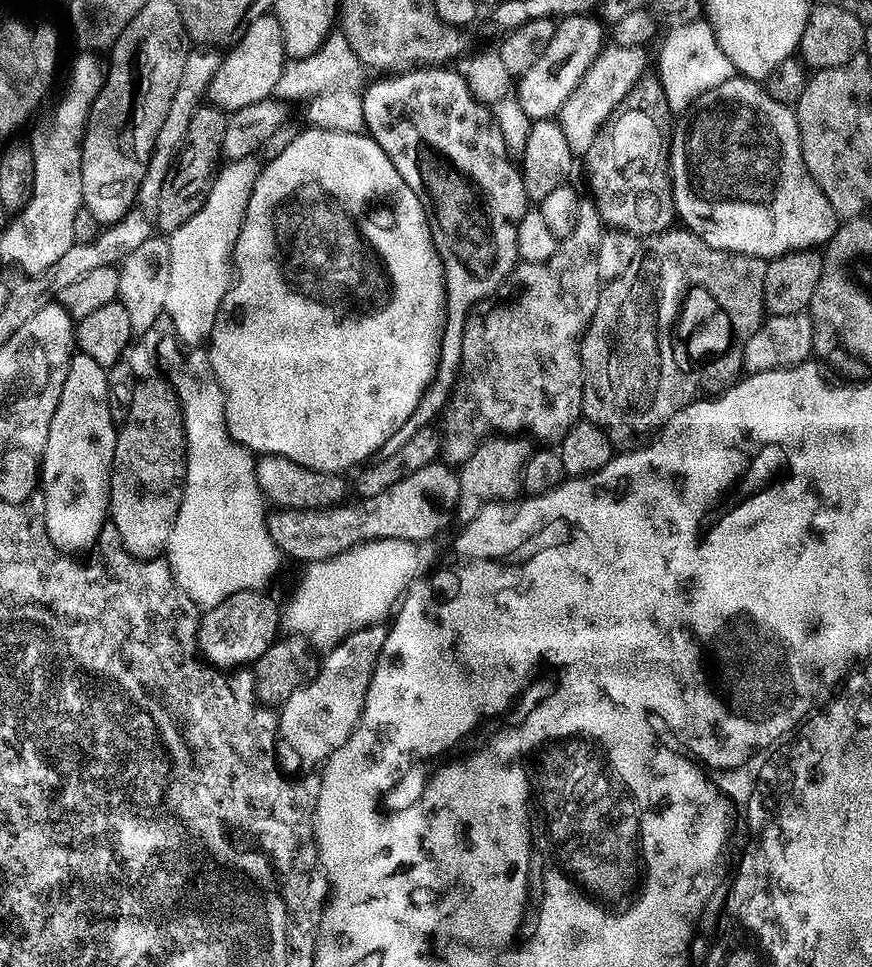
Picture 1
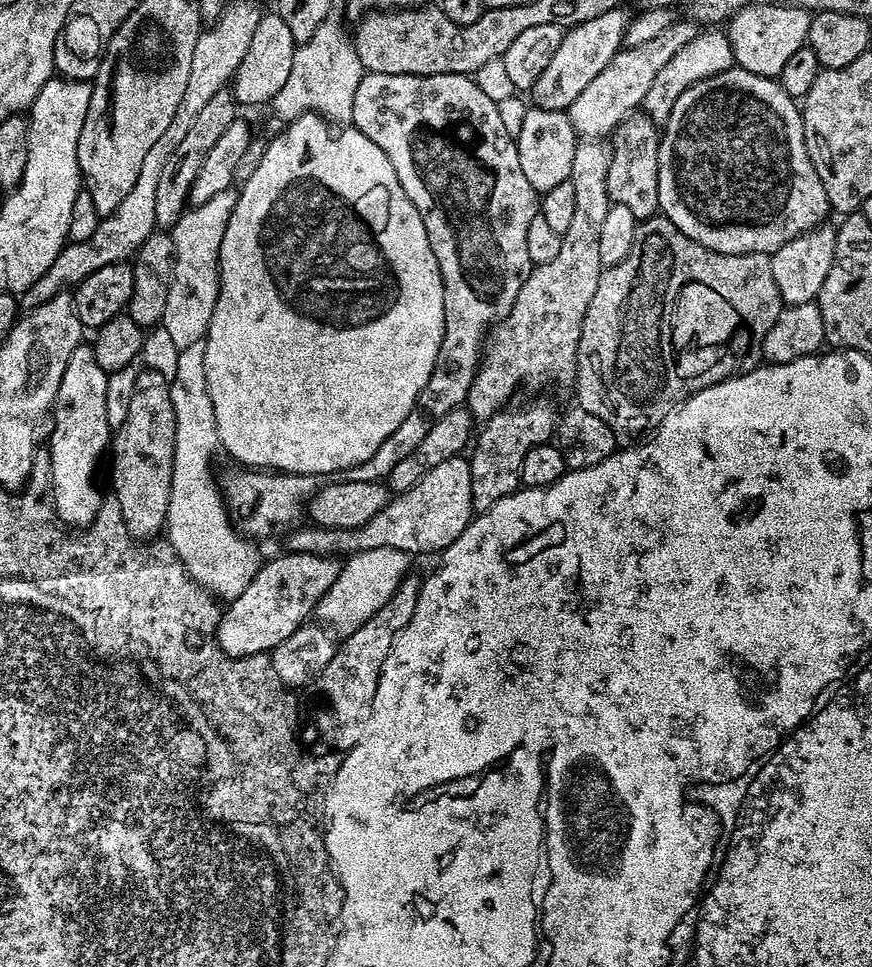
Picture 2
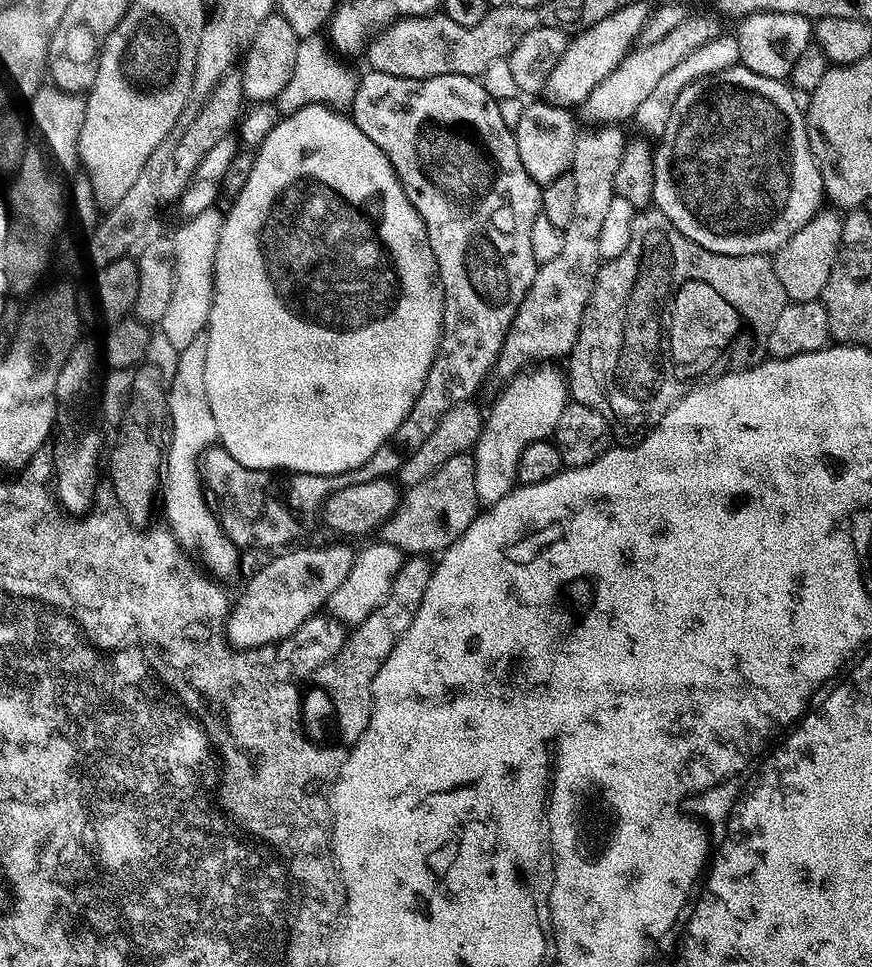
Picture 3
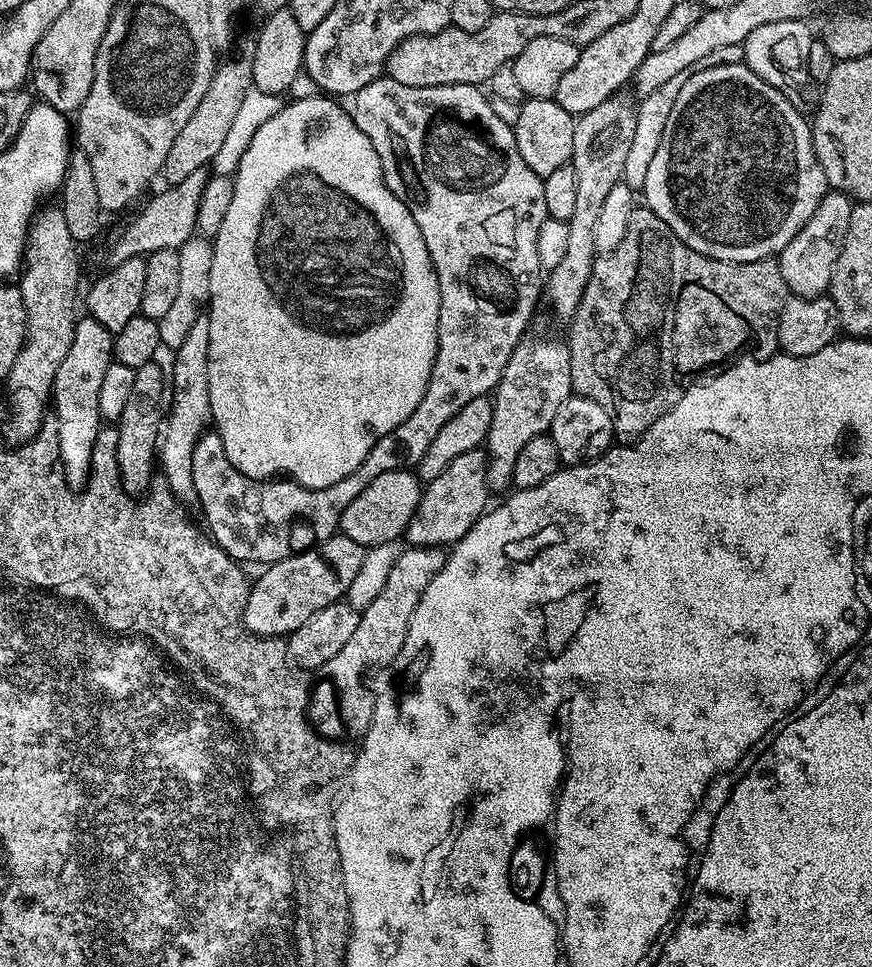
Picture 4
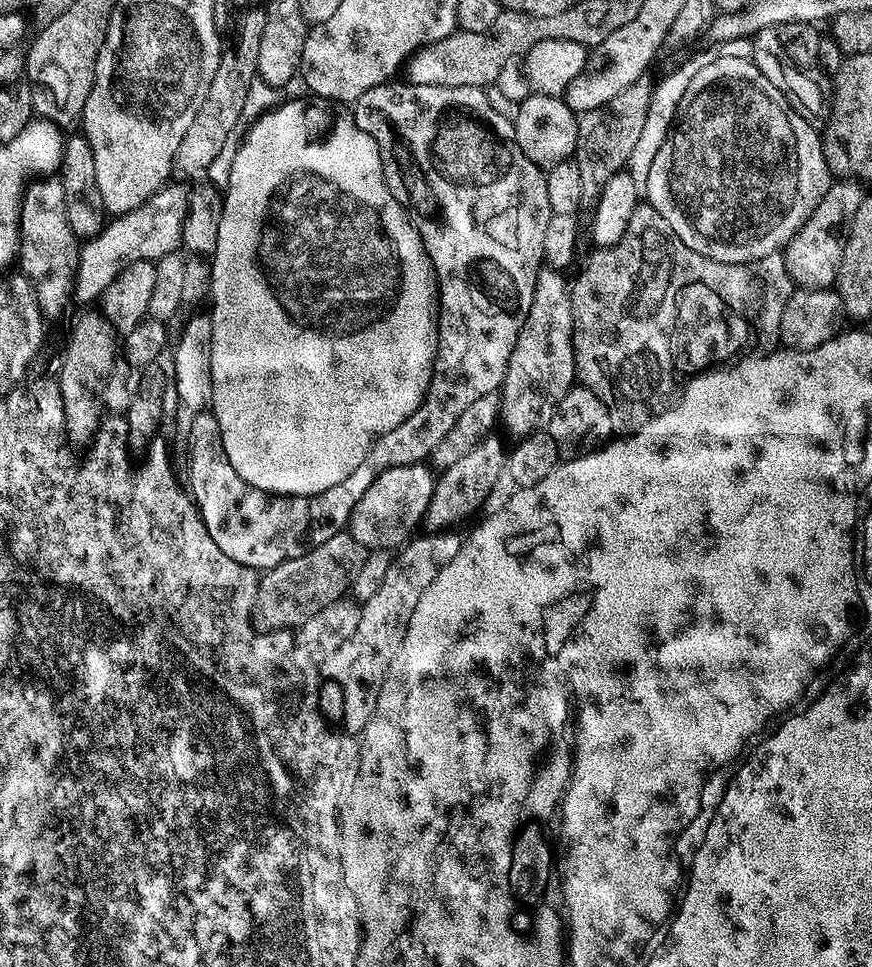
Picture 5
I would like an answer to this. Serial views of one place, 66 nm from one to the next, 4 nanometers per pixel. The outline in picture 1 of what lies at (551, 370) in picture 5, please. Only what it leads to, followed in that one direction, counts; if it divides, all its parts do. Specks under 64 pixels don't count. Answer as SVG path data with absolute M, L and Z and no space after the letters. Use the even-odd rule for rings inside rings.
M493 434L482 441L458 472L460 477L459 519L461 516L461 521L470 521L486 504L511 501L521 491L520 475L526 462L532 457L533 451L533 441L520 434Z

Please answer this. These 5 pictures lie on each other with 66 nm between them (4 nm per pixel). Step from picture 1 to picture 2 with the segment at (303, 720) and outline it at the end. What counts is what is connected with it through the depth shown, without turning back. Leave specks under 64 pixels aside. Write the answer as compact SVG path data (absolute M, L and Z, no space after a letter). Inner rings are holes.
M419 575L405 576L386 606L382 606L382 610L362 622L358 630L347 633L339 641L334 658L330 658L328 665L320 671L318 685L320 684L320 692L328 703L328 709L320 716L320 736L328 743L329 749L347 750L362 742L362 734L366 734L366 726L370 726L374 690L386 662L386 654L390 654L390 646L397 632L407 626L410 618L414 618L414 606L418 606L421 583Z

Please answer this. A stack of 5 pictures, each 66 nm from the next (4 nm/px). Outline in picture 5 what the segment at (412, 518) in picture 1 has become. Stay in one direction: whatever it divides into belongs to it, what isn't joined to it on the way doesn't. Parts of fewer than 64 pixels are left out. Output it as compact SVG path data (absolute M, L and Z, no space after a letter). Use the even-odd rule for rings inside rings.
M493 434L486 437L481 444L474 446L474 450L470 450L470 454L466 454L466 458L458 458L454 466L443 469L424 515L423 527L429 533L455 529L455 524L462 523L467 516L474 515L483 506L484 499L491 494L492 487L496 484L496 479L502 476L502 465L506 460L506 448L504 450L500 445L498 436Z

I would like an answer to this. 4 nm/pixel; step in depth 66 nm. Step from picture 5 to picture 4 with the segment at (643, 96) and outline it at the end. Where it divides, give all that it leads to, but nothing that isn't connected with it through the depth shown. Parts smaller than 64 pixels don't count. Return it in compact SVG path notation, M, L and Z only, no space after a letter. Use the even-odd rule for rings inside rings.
M613 98L602 102L602 106L594 106L594 110L575 117L575 121L574 150L570 161L578 178L574 214L570 214L567 221L570 235L566 255L546 276L546 300L549 300L553 310L564 318L571 318L575 314L592 273L598 255L594 246L594 229L610 190L614 190L614 186L621 183L626 154L634 143L636 109L631 103L623 104L620 98Z

